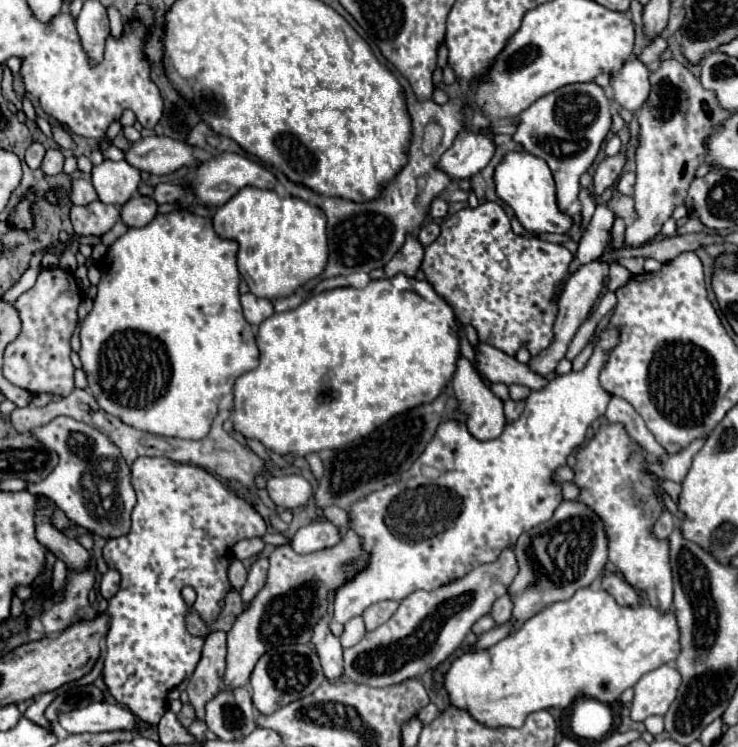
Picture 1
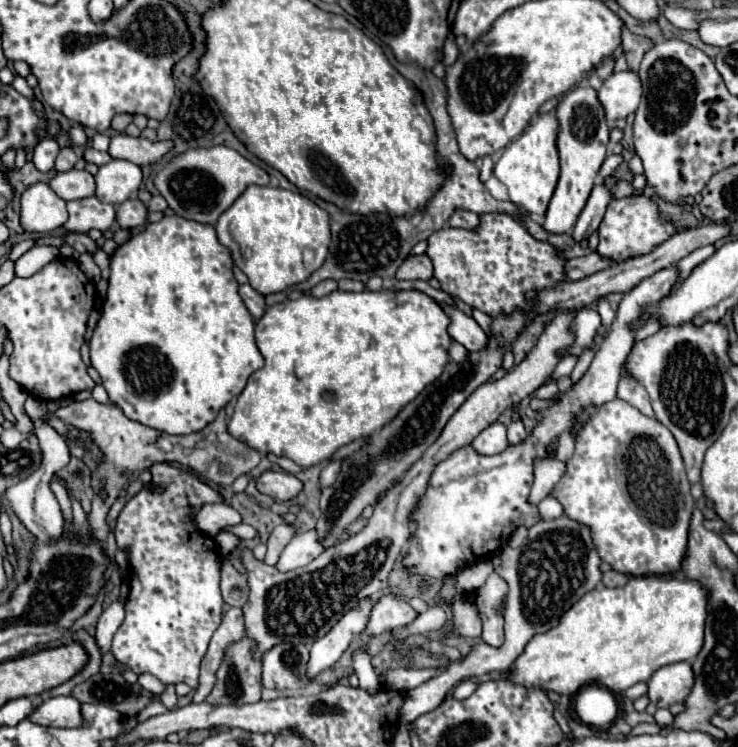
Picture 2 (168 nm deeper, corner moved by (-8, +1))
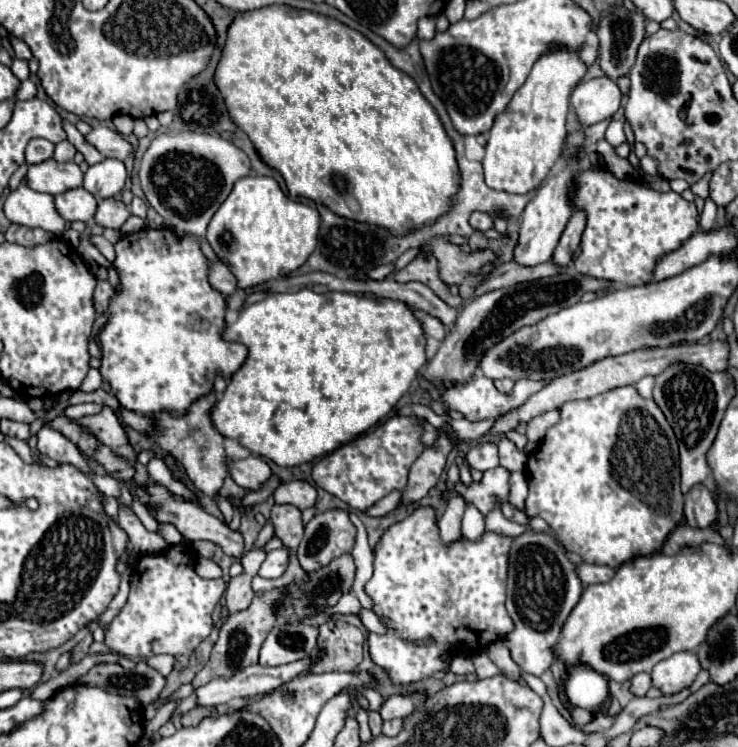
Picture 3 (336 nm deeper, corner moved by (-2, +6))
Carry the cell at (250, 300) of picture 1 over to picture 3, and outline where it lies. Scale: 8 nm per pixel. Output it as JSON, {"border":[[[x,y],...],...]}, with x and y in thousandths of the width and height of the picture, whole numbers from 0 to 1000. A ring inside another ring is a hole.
{"border":[[[283,349],[283,379],[294,390],[299,390],[305,398],[310,398],[321,390],[321,373],[305,352],[286,352]]]}

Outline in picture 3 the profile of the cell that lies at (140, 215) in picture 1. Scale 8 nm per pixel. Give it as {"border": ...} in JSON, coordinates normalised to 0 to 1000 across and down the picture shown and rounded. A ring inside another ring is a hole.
{"border":[[[159,264],[150,266],[140,266],[134,269],[131,285],[129,285],[129,296],[140,304],[148,307],[164,307],[164,301],[178,290],[178,282],[169,277],[169,272]]]}

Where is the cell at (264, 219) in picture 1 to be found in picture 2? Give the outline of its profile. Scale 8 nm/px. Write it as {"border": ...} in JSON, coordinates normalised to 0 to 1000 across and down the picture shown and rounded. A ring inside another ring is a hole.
{"border":[[[335,249],[291,300],[297,324],[310,332],[313,348],[356,396],[383,391],[413,378],[440,348],[446,332],[446,289],[419,265],[386,252]]]}

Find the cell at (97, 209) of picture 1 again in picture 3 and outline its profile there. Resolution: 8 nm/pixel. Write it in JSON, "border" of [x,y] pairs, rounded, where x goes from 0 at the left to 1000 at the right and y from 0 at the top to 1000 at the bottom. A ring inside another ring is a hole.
{"border":[[[112,250],[75,261],[75,274],[77,274],[80,288],[85,288],[85,293],[91,299],[96,299],[96,296],[123,299],[129,290],[129,282],[131,282],[131,266]]]}

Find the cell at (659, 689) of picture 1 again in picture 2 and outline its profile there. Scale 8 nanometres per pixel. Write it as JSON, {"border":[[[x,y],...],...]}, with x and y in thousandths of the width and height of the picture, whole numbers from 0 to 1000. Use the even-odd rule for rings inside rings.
{"border":[[[917,886],[893,894],[879,910],[879,934],[893,948],[925,940],[939,921],[939,897],[934,886]]]}

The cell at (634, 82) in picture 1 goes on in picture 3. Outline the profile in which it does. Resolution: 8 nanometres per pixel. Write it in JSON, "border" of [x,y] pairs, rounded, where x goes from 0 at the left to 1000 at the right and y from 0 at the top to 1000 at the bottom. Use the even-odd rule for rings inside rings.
{"border":[[[822,100],[787,108],[774,124],[774,138],[782,162],[790,167],[804,167],[817,159],[828,159],[831,151],[841,143],[841,135],[844,135],[841,119]]]}

